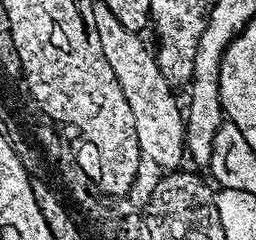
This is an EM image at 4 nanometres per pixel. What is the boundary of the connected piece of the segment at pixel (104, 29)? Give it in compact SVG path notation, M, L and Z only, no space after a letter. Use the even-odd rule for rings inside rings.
M104 20L99 21L96 28L104 58L133 110L141 155L147 161L149 158L154 165L161 166L161 171L179 171L183 167L180 165L186 162L186 118L182 106L172 95L173 87L161 76L155 55L144 46L135 31L126 30L115 22L108 24Z

